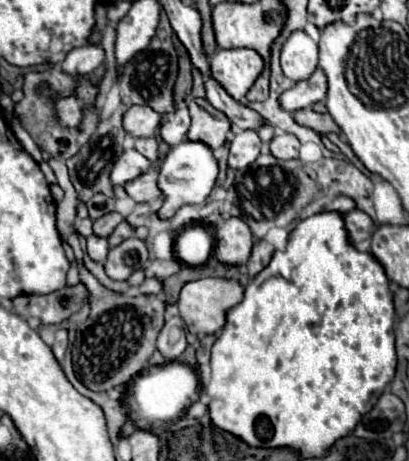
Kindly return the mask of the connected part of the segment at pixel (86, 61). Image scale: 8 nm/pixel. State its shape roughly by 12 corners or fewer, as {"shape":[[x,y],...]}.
{"shape":[[100,45],[72,49],[62,71],[88,75],[104,63]]}

